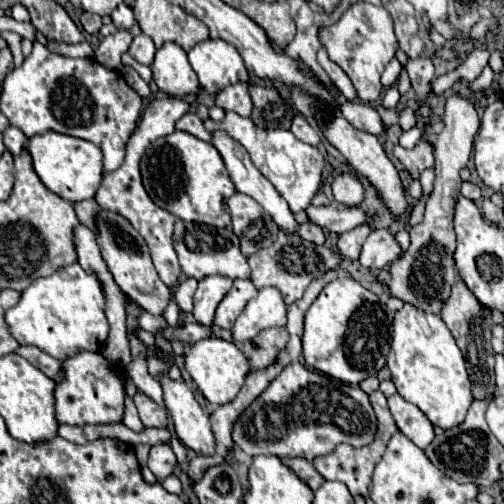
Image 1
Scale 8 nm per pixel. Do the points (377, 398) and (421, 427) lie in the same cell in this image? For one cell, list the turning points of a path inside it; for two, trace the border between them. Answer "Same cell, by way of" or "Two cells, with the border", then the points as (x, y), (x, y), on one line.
Two cells, with the border (387, 398), (389, 410), (391, 411), (391, 414), (393, 415), (395, 422), (397, 423), (398, 431)

